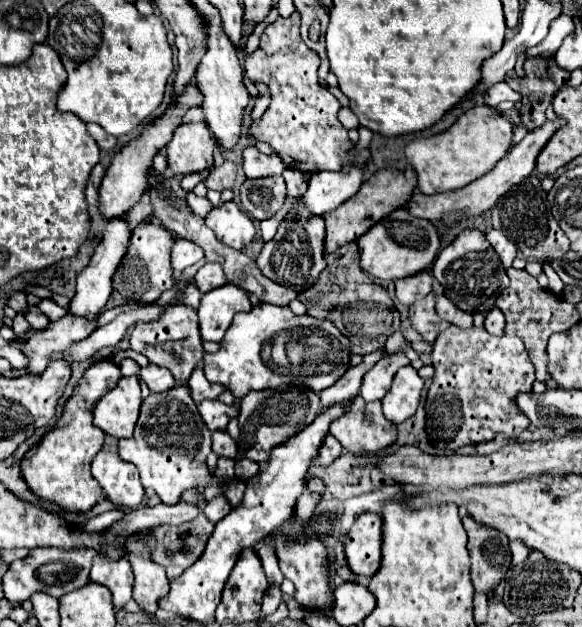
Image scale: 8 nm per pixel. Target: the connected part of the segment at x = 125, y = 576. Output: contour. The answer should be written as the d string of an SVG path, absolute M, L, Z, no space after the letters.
M96 554L92 560L90 580L106 586L112 592L116 608L122 608L132 598L134 574L124 556L120 560L108 560L108 558Z

